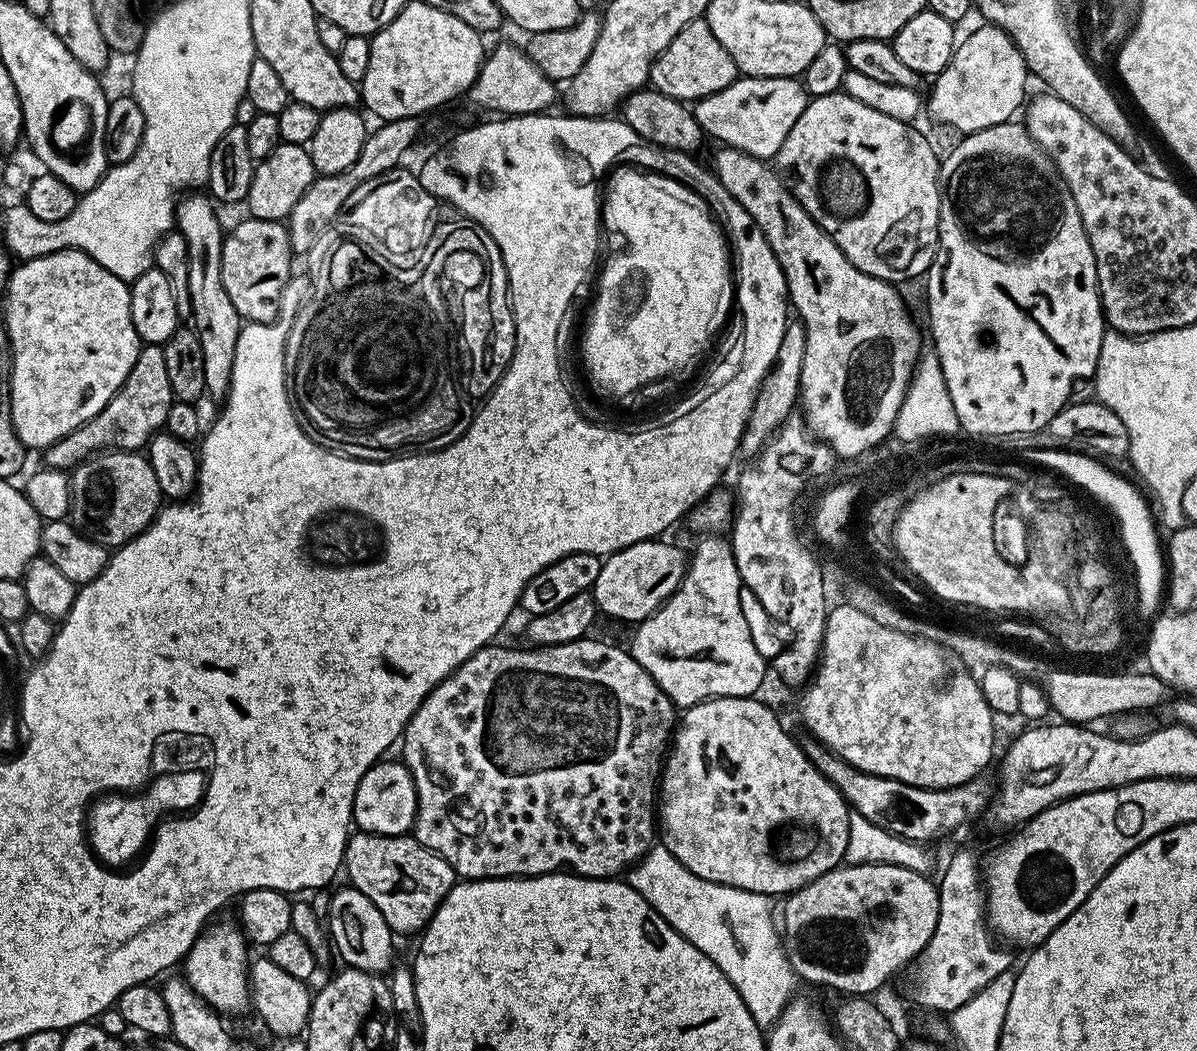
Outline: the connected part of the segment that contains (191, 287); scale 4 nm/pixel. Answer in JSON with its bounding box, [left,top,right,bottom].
[175,194,242,398]

